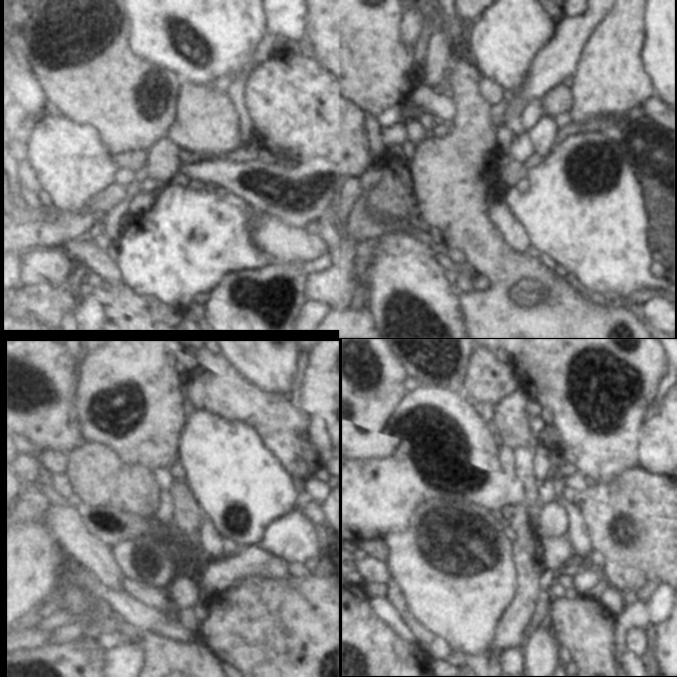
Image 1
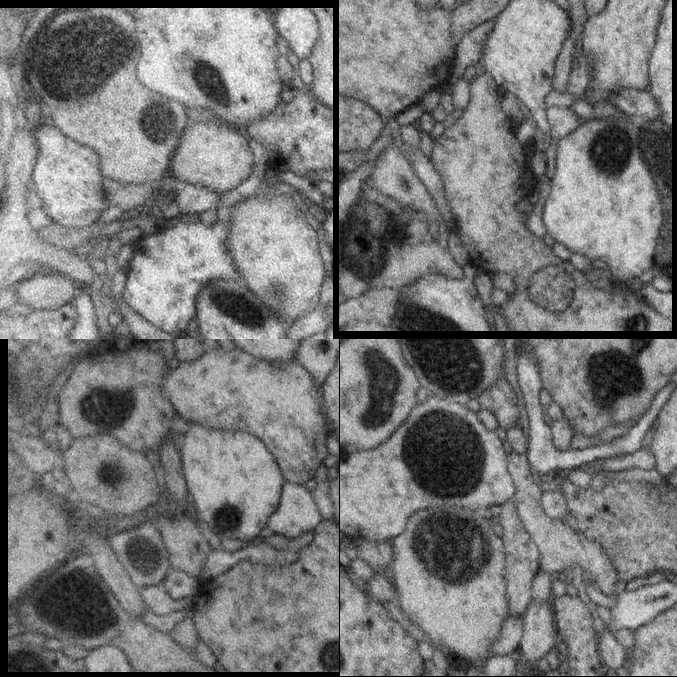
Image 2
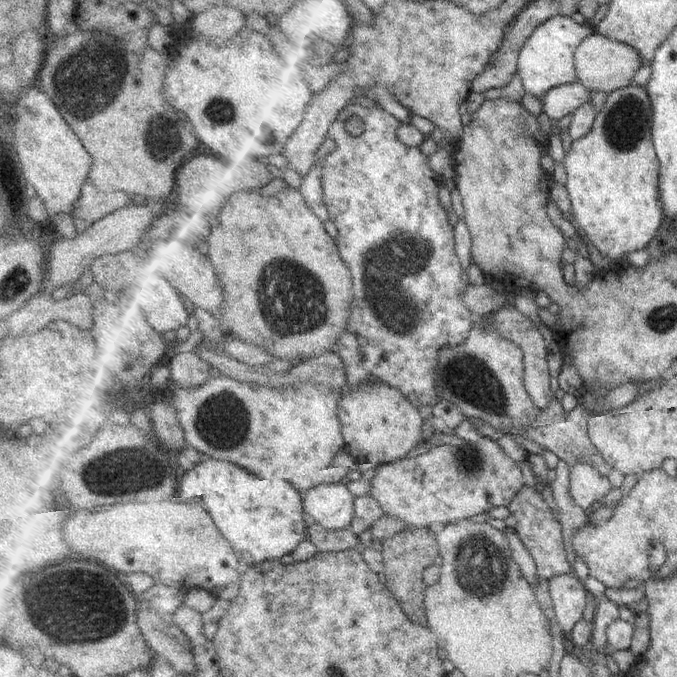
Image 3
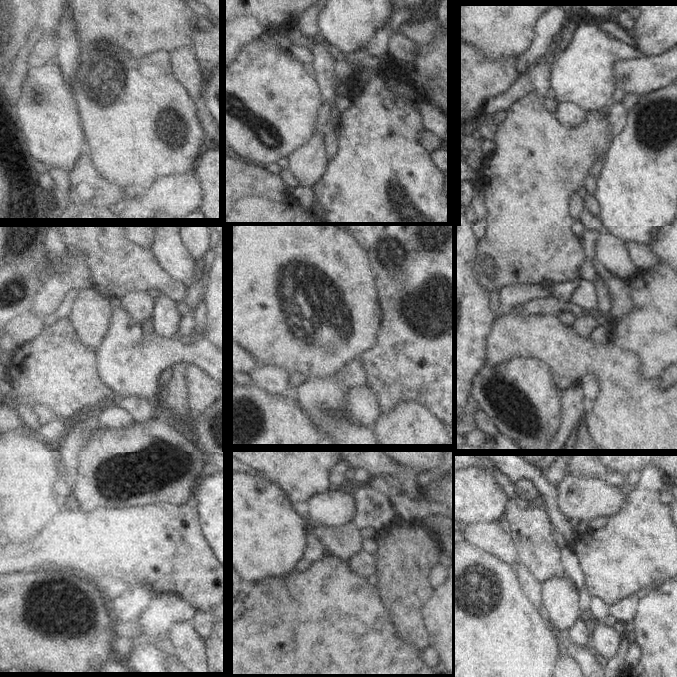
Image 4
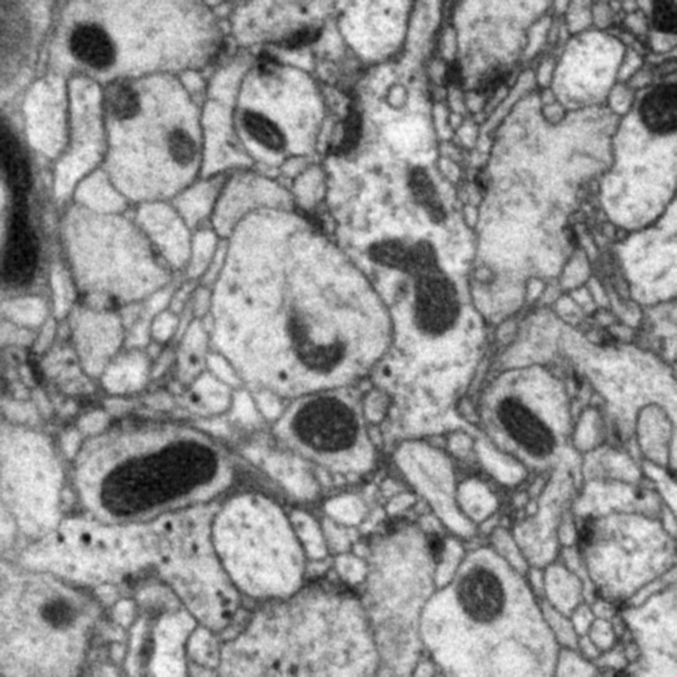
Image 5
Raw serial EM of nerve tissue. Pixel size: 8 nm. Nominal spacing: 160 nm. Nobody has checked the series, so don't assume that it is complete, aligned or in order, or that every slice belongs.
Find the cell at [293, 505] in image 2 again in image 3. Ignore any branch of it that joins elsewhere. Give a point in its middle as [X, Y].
[333, 507]

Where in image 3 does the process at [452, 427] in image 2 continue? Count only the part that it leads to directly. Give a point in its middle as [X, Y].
[463, 477]

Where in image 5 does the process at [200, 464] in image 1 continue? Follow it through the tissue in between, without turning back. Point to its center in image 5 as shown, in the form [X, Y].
[255, 538]

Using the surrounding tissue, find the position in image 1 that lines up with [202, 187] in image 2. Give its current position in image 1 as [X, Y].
[202, 167]

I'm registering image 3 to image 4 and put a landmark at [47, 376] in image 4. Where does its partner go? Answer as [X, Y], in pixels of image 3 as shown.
[37, 382]

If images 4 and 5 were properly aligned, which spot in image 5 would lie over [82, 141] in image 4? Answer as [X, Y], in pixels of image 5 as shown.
[89, 149]

